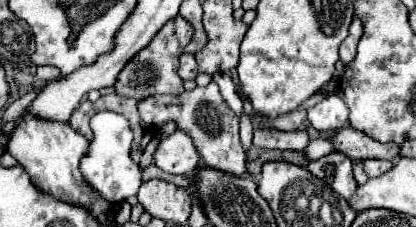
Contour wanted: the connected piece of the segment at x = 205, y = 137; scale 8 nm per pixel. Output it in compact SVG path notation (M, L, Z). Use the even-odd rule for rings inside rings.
M214 81L206 87L184 91L182 95L148 97L138 103L138 111L142 121L146 121L146 125L162 125L166 121L174 121L178 129L182 129L186 135L192 137L192 143L198 149L202 163L214 165L218 169L226 169L228 173L234 175L246 173L246 151L242 149L238 137L238 117L228 107Z

